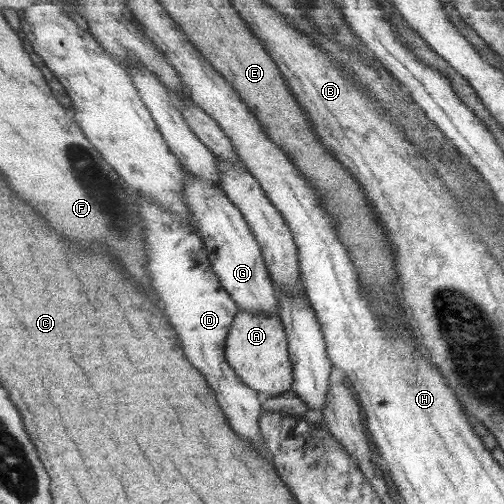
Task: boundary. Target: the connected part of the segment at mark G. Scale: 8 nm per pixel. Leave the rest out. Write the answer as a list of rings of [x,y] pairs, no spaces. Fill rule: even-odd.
[[[188,170],[186,174],[186,201],[194,214],[197,232],[205,242],[210,261],[222,285],[226,287],[231,298],[238,302],[241,311],[250,311],[251,314],[279,314],[280,317],[282,308],[279,292],[266,265],[262,246],[255,238],[242,210],[235,206],[223,188],[194,176]]]

